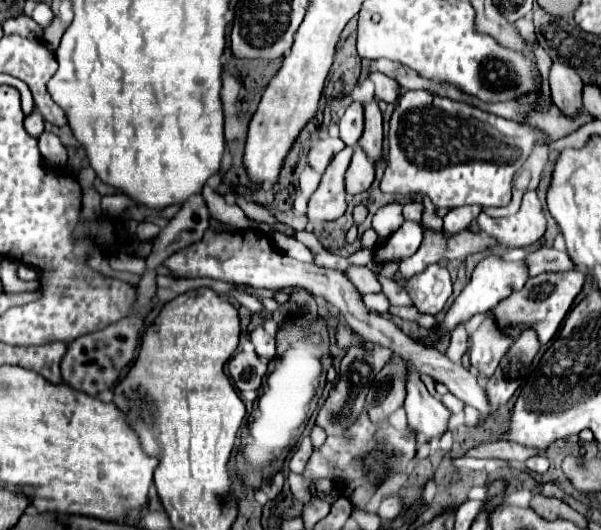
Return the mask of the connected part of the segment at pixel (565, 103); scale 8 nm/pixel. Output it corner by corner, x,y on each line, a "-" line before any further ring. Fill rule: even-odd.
553,61
549,69
549,85
551,85
551,97
553,103
559,105
559,109
567,115
577,115
583,111
581,103
581,91
583,91
583,81
571,69
569,65
563,65
559,61

